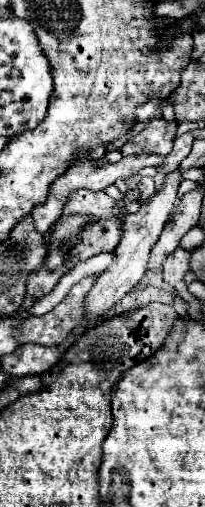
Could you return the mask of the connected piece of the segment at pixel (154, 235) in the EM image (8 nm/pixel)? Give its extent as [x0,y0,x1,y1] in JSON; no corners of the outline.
[71,171,181,335]

